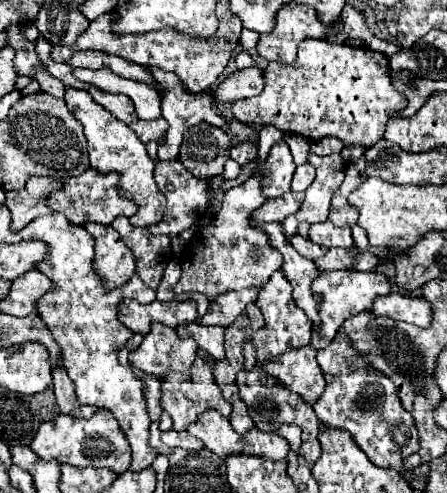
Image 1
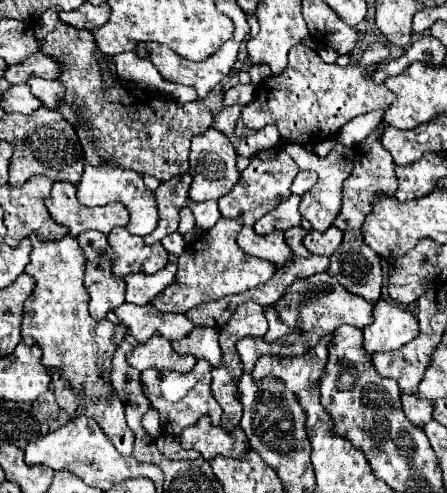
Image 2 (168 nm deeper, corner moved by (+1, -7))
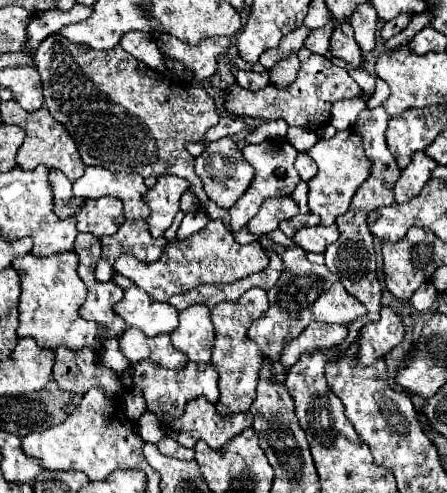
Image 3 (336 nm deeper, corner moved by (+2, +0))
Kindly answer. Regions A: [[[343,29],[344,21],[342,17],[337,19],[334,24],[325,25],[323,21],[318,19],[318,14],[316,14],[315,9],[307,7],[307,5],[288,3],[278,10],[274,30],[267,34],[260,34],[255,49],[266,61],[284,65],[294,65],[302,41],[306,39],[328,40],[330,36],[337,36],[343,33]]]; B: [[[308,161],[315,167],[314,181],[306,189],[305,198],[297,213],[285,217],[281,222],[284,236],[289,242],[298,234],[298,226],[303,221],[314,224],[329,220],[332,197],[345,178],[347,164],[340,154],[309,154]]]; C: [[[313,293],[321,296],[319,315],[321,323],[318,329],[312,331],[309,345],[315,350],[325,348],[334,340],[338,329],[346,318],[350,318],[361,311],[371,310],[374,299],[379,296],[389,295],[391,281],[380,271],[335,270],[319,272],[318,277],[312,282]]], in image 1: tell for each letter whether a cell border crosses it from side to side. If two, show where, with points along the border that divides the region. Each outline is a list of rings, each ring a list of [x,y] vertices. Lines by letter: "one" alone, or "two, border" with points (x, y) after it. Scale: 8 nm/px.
A: one
B: one
C: one

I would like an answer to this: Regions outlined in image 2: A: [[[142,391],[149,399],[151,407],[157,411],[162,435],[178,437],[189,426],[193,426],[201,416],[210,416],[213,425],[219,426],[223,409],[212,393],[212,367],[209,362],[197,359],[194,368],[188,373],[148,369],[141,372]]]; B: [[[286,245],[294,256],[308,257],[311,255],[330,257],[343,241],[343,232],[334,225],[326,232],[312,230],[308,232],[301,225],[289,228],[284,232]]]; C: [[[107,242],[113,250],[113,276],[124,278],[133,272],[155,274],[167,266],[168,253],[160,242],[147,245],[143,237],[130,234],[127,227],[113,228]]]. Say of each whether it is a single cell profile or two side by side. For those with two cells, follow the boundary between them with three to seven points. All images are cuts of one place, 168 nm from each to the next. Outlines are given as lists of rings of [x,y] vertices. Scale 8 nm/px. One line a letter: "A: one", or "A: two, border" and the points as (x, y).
A: one
B: two, border (308, 232), (302, 238), (302, 244), (312, 254)
C: one

